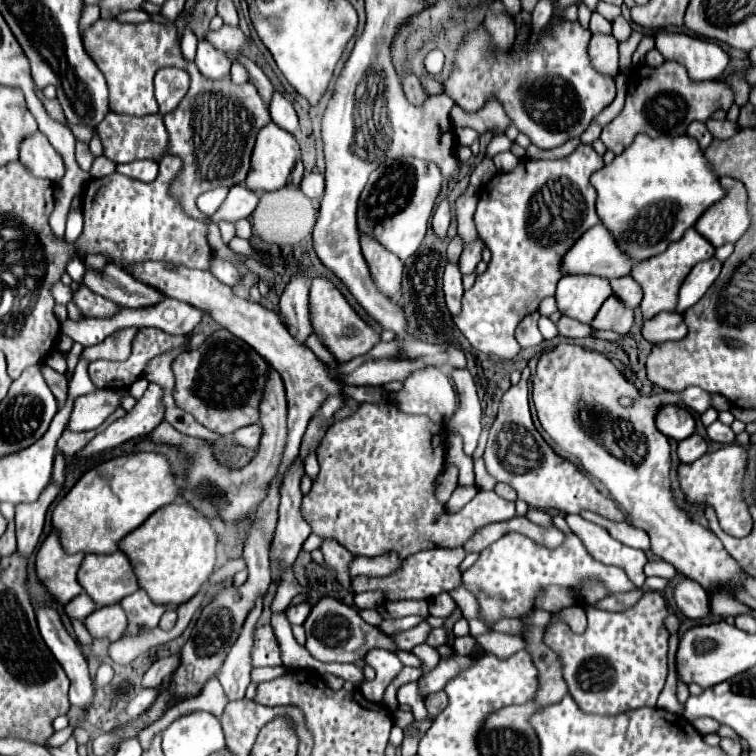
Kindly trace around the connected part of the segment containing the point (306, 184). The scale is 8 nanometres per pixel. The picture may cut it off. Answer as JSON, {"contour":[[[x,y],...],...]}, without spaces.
{"contour":[[[305,173],[303,181],[301,181],[301,191],[309,199],[321,199],[323,191],[325,191],[325,177],[321,173]]]}

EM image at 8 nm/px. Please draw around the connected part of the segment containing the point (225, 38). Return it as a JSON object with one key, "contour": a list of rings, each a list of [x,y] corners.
{"contour":[[[225,25],[219,31],[207,31],[205,39],[213,47],[217,47],[221,51],[231,51],[231,53],[241,51],[249,43],[249,39],[245,37],[245,33],[239,27],[225,27]]]}

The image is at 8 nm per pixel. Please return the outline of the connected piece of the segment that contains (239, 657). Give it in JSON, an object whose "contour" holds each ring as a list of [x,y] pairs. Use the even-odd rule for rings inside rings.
{"contour":[[[263,595],[257,597],[255,607],[251,609],[251,613],[245,619],[245,625],[243,625],[243,631],[241,631],[239,639],[231,647],[231,651],[229,651],[221,671],[217,675],[217,679],[223,685],[223,691],[225,691],[229,701],[243,699],[245,689],[251,681],[251,677],[249,677],[249,673],[251,673],[249,647],[253,645],[253,629],[255,629],[255,623],[257,623],[259,615],[261,615],[261,609],[263,609]]]}

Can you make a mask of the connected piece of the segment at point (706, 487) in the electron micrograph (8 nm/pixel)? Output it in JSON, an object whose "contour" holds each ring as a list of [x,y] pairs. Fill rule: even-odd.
{"contour":[[[727,445],[715,453],[705,453],[701,459],[679,467],[679,483],[691,503],[711,505],[719,517],[721,529],[731,537],[745,537],[751,533],[753,519],[747,511],[747,503],[741,499],[741,481],[745,475],[747,453],[739,445]]]}

